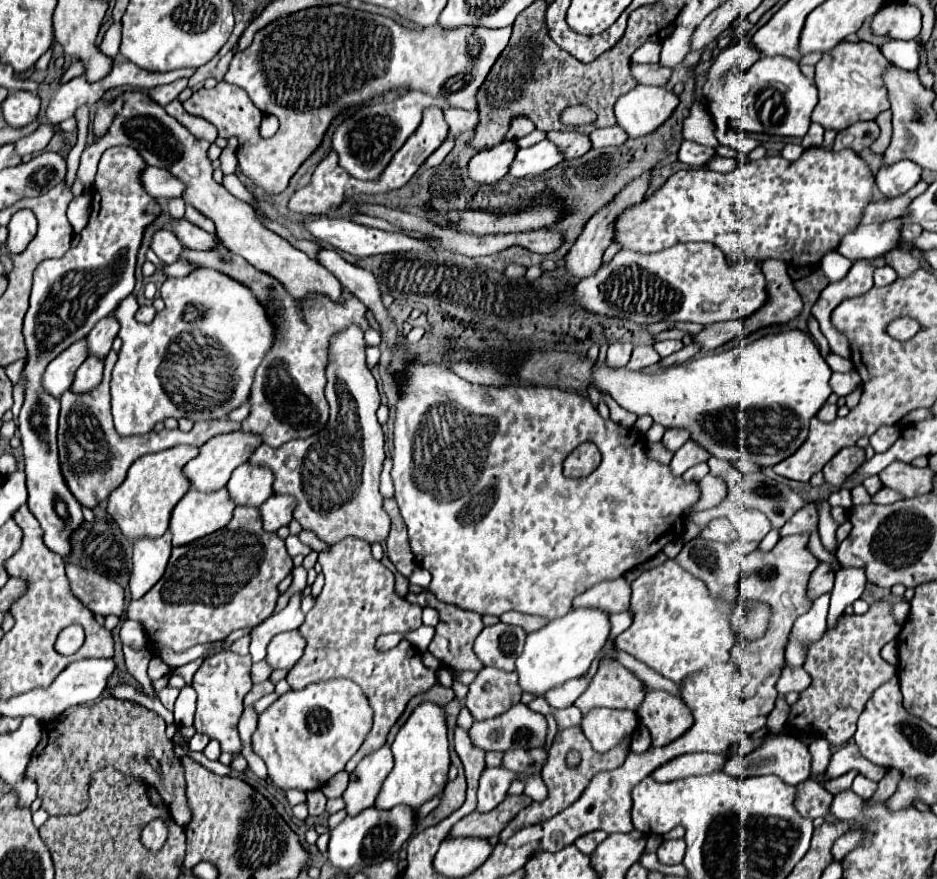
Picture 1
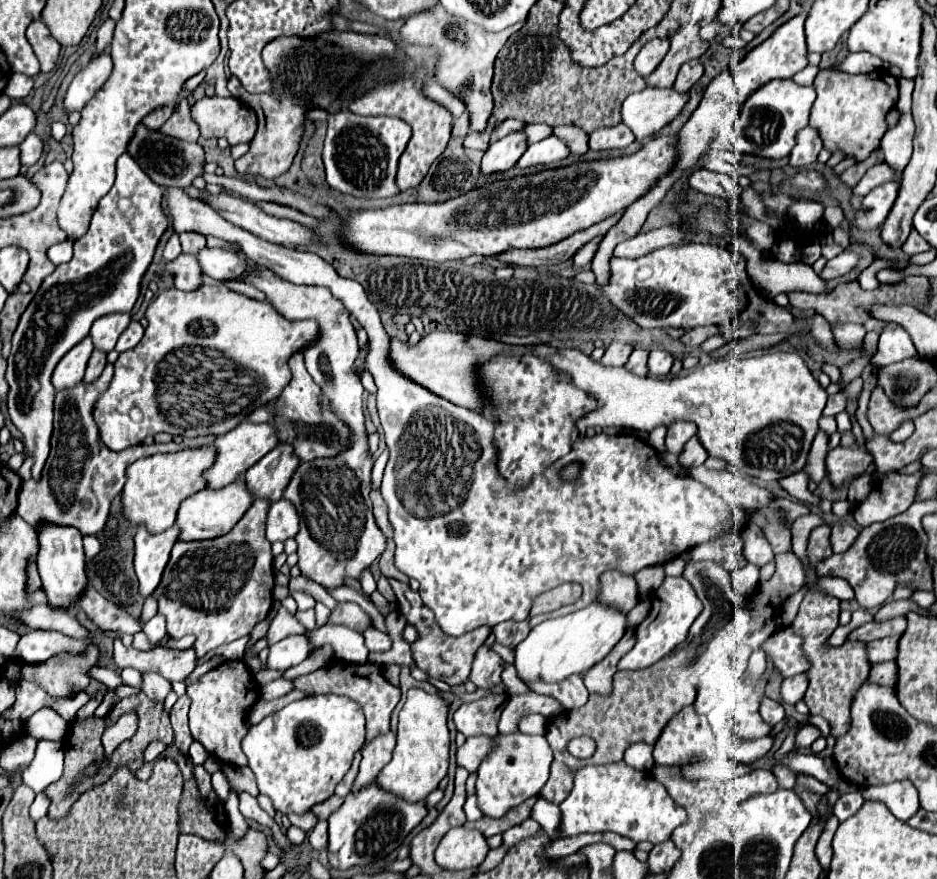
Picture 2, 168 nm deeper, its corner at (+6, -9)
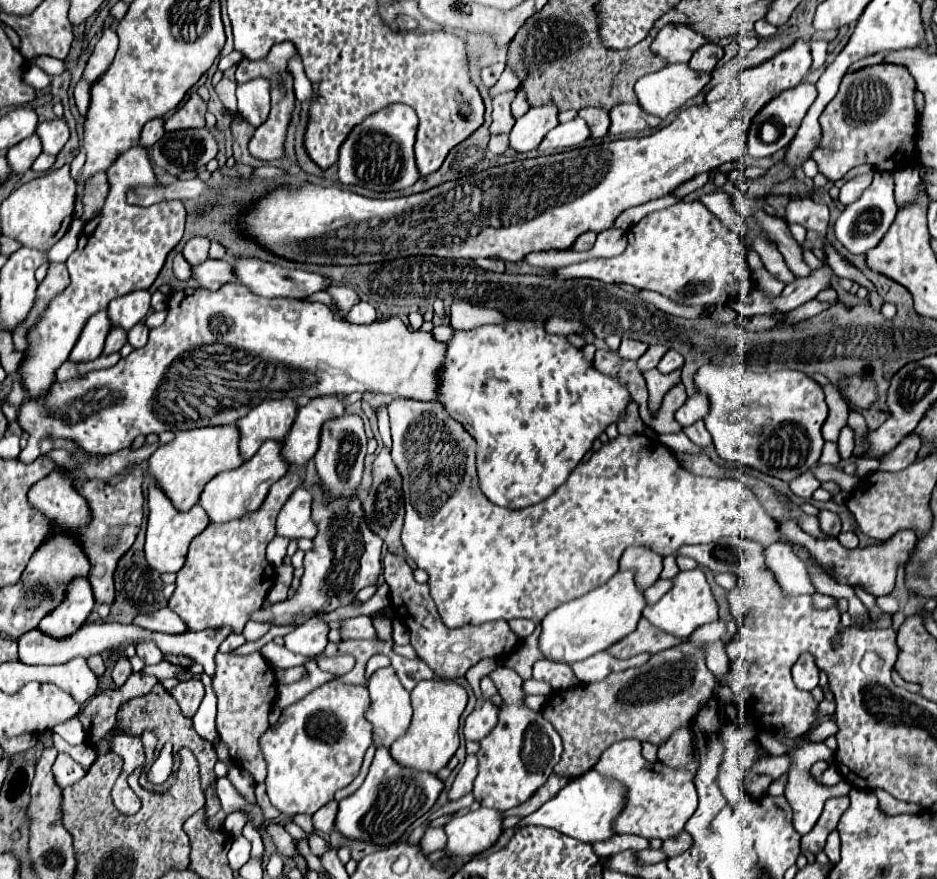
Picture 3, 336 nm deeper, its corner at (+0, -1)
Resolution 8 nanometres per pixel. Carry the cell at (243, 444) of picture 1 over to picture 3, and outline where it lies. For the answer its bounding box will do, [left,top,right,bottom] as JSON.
[237,399,297,459]

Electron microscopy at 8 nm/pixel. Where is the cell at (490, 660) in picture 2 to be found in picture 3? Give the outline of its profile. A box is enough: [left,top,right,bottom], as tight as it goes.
[473,667,563,811]

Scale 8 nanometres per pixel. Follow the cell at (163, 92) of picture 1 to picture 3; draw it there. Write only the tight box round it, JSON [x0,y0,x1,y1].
[139,119,165,149]

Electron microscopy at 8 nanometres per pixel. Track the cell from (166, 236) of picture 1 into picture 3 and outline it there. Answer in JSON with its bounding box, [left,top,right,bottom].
[195,259,235,291]

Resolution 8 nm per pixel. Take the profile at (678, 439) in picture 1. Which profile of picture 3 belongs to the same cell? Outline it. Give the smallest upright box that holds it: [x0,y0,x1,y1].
[675,393,709,427]

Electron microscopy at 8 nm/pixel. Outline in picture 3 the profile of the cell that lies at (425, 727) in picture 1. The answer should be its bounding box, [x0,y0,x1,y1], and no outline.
[391,679,467,773]

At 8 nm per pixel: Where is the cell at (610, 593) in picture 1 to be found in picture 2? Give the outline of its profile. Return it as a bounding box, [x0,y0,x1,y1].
[597,571,637,611]

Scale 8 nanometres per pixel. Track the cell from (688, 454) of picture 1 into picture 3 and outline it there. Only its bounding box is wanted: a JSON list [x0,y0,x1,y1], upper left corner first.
[683,421,713,447]

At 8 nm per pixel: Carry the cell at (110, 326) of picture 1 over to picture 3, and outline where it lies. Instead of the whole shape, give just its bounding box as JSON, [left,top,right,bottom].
[107,289,151,331]

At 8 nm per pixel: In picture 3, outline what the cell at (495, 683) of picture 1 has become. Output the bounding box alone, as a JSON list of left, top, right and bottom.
[463,703,499,741]

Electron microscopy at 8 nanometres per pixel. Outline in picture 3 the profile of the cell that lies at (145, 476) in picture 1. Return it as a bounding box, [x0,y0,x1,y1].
[149,425,245,511]

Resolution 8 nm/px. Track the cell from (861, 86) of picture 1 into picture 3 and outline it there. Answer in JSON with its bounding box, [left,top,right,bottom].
[809,65,917,181]

